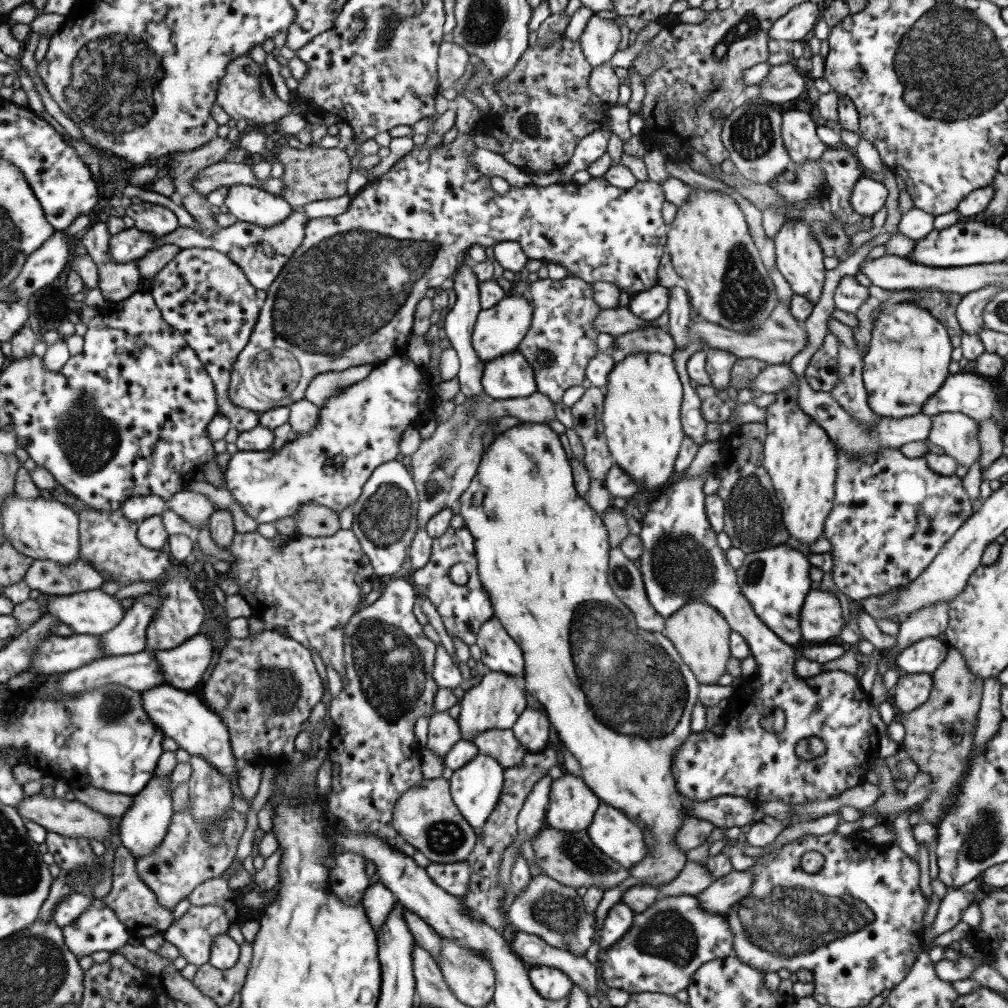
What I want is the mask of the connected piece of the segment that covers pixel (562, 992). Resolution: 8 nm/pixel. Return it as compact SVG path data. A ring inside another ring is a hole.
M532 966L528 973L529 981L534 990L549 1001L559 1001L566 998L571 991L571 980L555 968Z

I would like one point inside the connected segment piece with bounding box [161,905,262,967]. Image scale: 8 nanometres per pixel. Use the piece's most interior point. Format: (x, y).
(191, 933)

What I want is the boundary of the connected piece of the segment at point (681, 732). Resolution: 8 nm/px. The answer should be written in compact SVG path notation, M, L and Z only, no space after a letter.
M518 422L511 428L497 434L487 446L487 450L482 453L475 475L458 497L458 515L463 519L463 528L473 537L475 560L477 560L476 572L479 583L491 602L493 617L501 623L507 635L521 649L524 689L531 696L535 696L535 700L542 706L548 718L548 723L555 729L559 742L577 759L582 773L582 781L587 785L587 788L591 789L600 802L621 811L629 820L635 818L638 820L635 824L641 829L645 830L645 827L650 830L654 840L653 849L649 851L646 847L643 860L633 864L627 871L629 871L629 876L644 880L646 886L659 888L659 885L671 881L681 871L686 861L685 851L679 850L677 844L673 842L673 835L681 827L683 817L687 817L687 812L685 812L686 799L677 792L673 778L671 778L671 755L673 755L673 749L677 748L691 734L688 730L689 721L691 721L691 711L698 701L699 684L689 667L679 658L672 642L663 633L650 632L651 640L655 640L655 642L641 644L641 636L643 636L641 632L645 631L637 628L631 611L613 595L607 585L606 570L608 569L610 546L601 515L591 510L586 499L578 496L572 474L567 454L559 443L557 433L544 423Z

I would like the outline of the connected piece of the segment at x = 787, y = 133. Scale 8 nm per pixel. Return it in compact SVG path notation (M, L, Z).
M791 109L782 114L780 135L789 153L792 167L808 160L818 160L825 151L815 132L816 125L807 112Z

